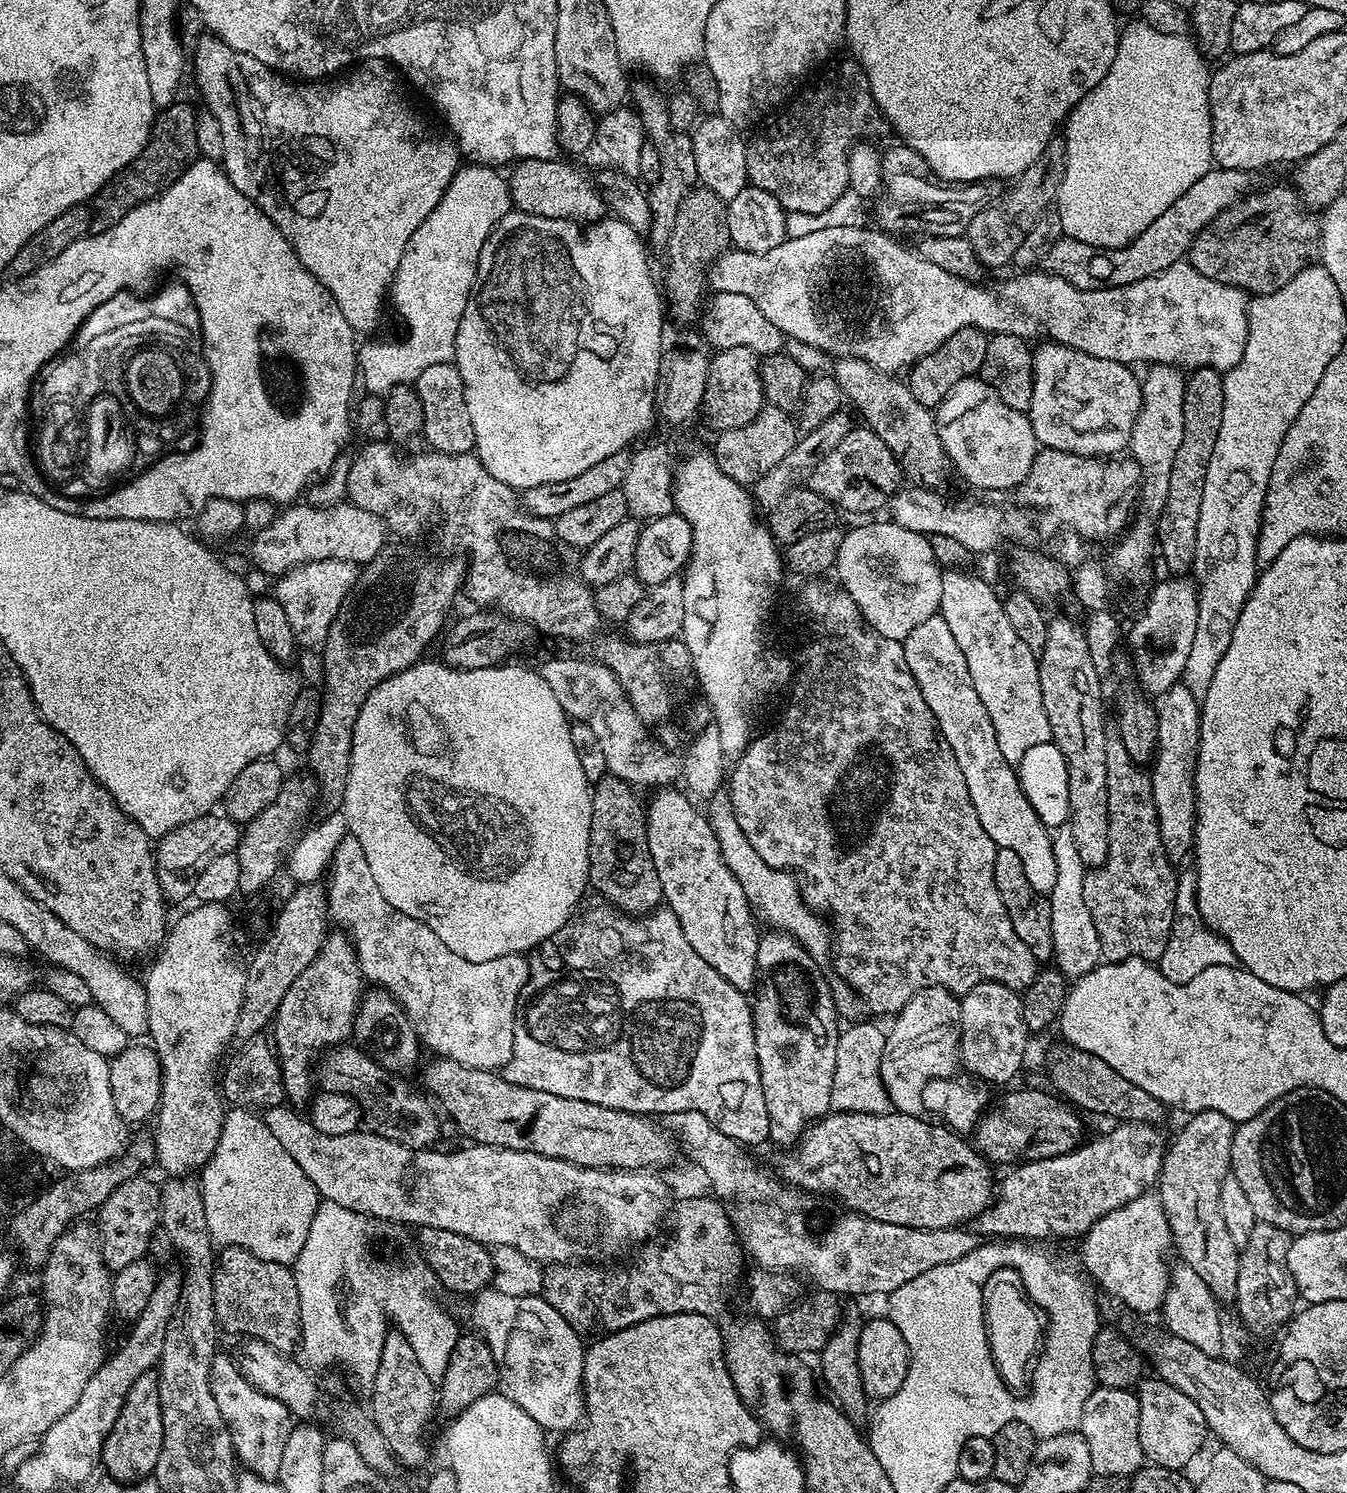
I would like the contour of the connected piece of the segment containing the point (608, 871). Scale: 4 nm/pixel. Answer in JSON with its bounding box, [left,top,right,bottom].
[588,774,662,914]

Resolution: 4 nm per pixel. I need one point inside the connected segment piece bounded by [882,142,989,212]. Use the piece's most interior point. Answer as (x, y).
(908, 180)

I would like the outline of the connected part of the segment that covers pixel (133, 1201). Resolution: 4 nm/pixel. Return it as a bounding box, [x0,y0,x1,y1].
[98,1174,160,1269]

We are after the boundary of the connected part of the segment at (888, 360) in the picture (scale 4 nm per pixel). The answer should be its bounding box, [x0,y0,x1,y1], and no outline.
[706,226,1250,374]

